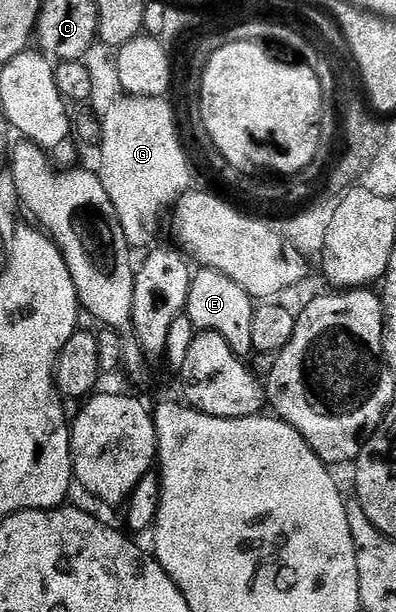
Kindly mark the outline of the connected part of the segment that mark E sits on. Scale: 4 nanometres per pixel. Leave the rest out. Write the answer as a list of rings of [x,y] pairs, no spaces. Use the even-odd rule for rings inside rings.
[[[201,268],[193,275],[193,283],[187,296],[185,314],[191,320],[191,324],[198,330],[210,330],[223,340],[239,357],[248,359],[254,353],[251,344],[251,316],[255,302],[248,292],[239,288],[235,280],[231,280],[223,272]],[[250,354],[250,355],[249,355]]]

